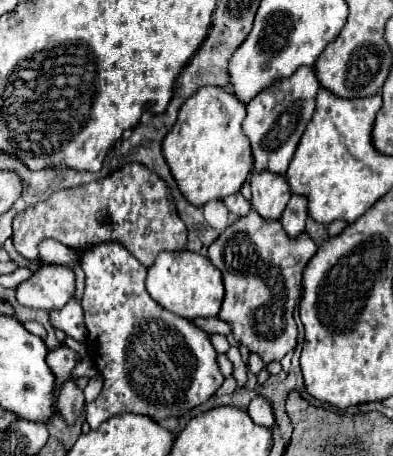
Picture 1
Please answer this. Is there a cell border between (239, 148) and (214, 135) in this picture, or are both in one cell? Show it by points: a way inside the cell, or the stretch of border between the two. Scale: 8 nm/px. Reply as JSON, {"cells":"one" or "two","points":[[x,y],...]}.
{"cells":"one","points":[[226,145]]}

